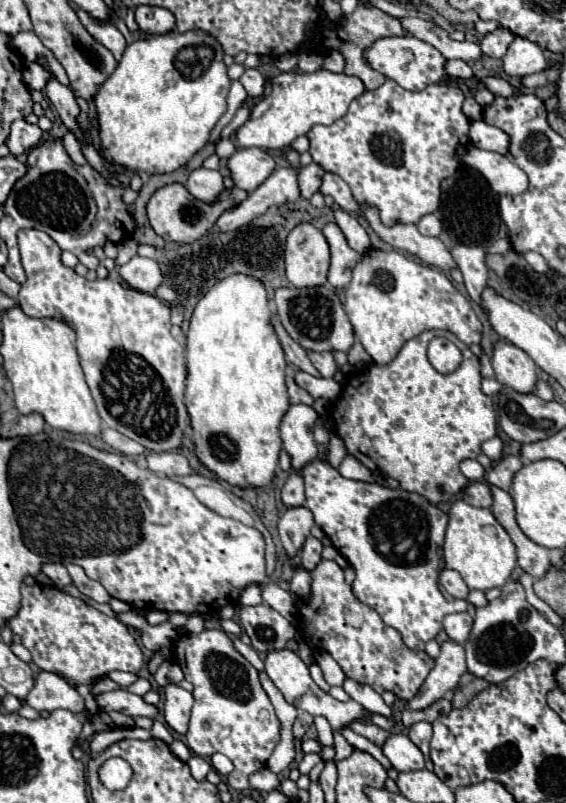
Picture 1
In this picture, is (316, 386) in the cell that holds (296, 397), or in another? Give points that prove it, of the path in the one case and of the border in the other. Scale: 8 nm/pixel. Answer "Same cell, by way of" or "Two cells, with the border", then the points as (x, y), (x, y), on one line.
Two cells, with the border (292, 373), (294, 381), (298, 384), (298, 387), (305, 389), (315, 400)

